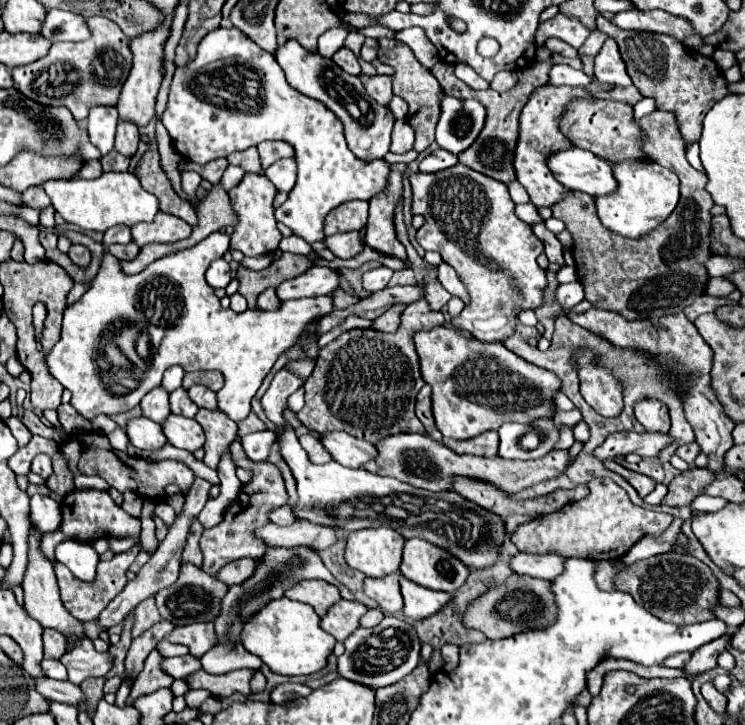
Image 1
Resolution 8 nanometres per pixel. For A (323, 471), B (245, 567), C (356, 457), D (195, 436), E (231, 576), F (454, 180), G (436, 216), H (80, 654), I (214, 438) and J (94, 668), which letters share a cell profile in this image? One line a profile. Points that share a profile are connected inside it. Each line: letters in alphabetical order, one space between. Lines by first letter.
A
B E
C
D
F G
H J
I

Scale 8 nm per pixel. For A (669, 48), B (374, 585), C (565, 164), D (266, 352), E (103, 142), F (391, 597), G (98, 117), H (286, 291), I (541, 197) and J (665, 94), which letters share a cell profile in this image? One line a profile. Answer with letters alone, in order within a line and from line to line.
A J
B F
C
D
E G
H
I

